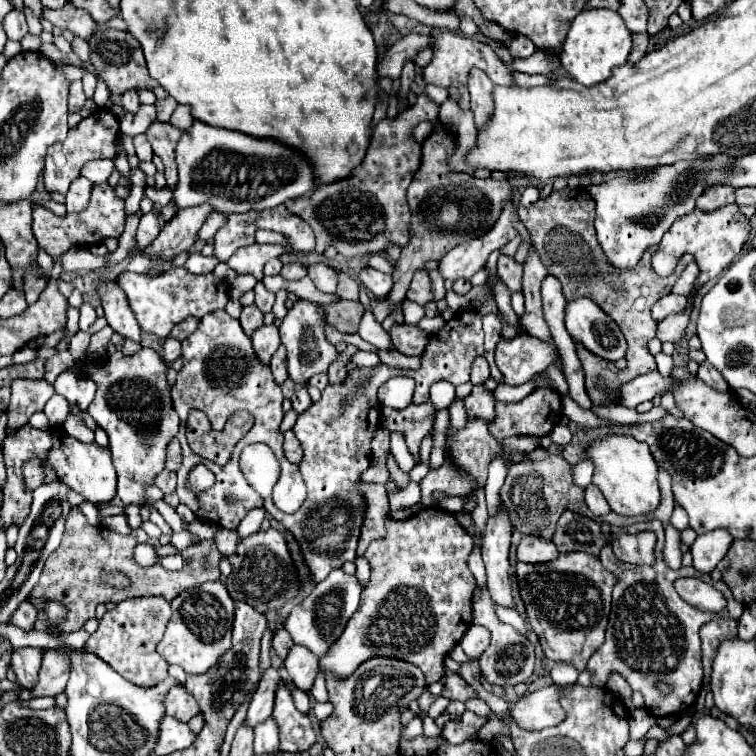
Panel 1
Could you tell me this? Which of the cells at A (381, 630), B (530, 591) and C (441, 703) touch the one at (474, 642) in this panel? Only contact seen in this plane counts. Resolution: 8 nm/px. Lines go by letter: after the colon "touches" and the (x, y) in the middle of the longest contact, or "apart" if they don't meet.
A: touches (465, 632)
B: apart
C: apart

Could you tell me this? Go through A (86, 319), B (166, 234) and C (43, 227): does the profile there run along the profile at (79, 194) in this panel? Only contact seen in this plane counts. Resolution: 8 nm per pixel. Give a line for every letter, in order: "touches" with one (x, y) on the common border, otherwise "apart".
A: apart
B: apart
C: touches (87, 205)

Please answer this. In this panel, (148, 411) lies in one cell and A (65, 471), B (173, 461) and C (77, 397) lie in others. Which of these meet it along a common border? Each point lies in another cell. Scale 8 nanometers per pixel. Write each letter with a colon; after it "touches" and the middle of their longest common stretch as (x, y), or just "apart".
A: touches (114, 469)
B: touches (165, 451)
C: touches (95, 389)

